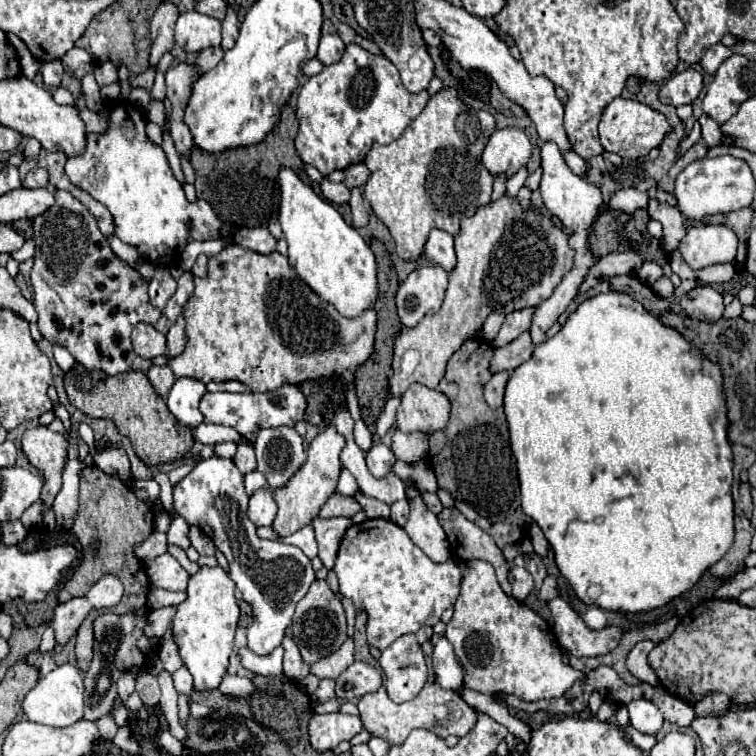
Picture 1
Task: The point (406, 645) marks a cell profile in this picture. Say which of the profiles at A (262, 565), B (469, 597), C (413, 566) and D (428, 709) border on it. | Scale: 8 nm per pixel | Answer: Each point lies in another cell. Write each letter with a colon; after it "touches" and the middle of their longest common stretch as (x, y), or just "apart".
A: apart
B: apart
C: touches (397, 638)
D: touches (407, 700)

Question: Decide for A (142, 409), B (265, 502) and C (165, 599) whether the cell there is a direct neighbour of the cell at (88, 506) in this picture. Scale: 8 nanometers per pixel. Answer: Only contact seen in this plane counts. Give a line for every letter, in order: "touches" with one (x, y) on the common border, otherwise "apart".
A: apart
B: apart
C: touches (146, 595)

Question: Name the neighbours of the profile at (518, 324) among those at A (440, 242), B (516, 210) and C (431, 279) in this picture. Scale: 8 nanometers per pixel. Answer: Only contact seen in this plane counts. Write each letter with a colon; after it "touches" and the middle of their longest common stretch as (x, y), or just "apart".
A: apart
B: touches (519, 309)
C: apart

